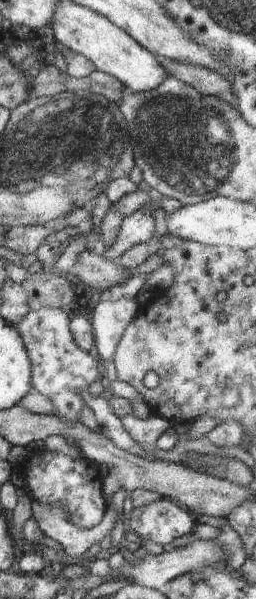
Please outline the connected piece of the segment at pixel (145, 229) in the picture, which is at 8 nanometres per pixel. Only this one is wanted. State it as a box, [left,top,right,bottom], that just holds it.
[101,191,161,261]

